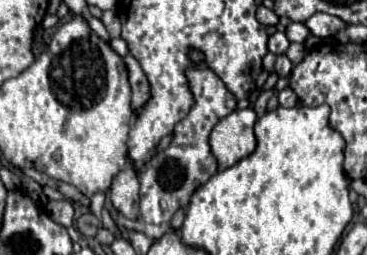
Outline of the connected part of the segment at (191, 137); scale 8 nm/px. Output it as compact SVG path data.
M188 68L186 70L190 88L194 92L196 104L190 114L180 120L174 128L174 138L164 152L156 152L152 160L144 166L140 176L140 214L144 222L168 224L178 208L190 202L194 190L208 182L216 174L216 158L210 150L208 138L214 124L228 116L236 108L236 98L226 90L226 86L208 68Z

